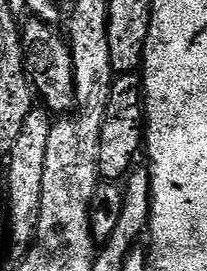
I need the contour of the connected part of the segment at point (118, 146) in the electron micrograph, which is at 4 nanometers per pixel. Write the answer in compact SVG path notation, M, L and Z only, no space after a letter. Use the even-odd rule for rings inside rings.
M123 72L113 77L111 98L107 102L107 114L103 118L103 130L99 140L97 171L105 182L121 182L134 167L133 159L142 155L145 142L145 85L137 72Z

